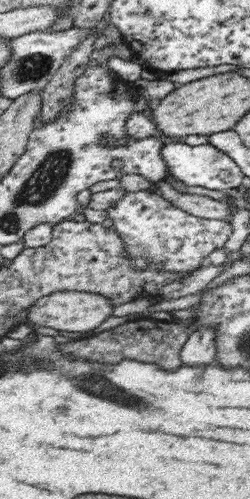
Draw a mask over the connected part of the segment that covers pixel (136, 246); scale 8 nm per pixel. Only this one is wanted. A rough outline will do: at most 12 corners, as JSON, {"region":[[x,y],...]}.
{"region":[[149,191],[106,210],[133,271],[185,275],[225,248],[227,220]]}

